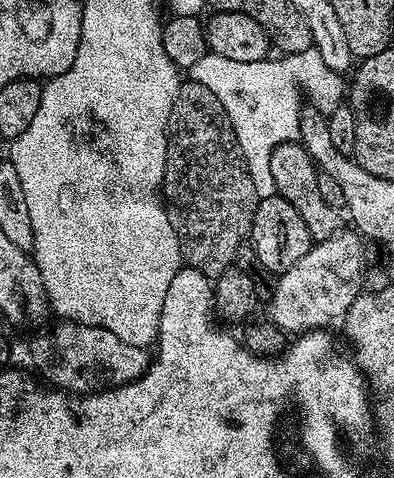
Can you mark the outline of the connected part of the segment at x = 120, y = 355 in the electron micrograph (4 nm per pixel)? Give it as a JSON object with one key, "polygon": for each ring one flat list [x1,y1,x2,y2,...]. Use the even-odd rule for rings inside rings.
{"polygon":[[62,320,51,332,42,332,31,342,30,360,34,363,33,371,53,387,71,394,93,394,139,380,150,367,152,356,147,349,120,342,112,330]]}

